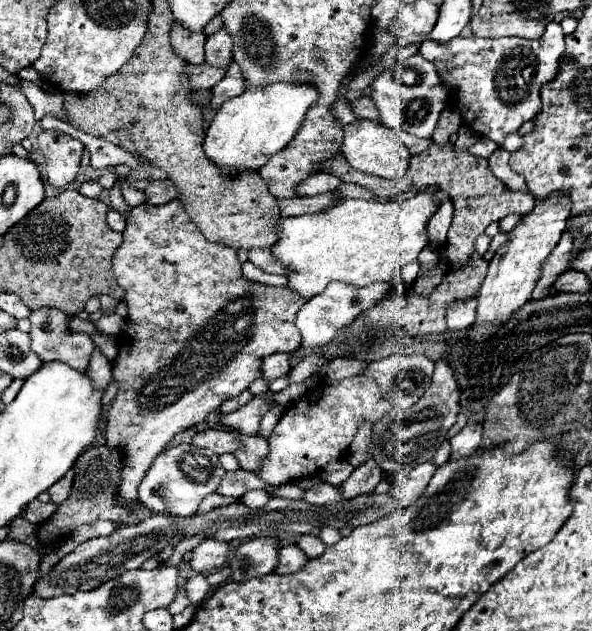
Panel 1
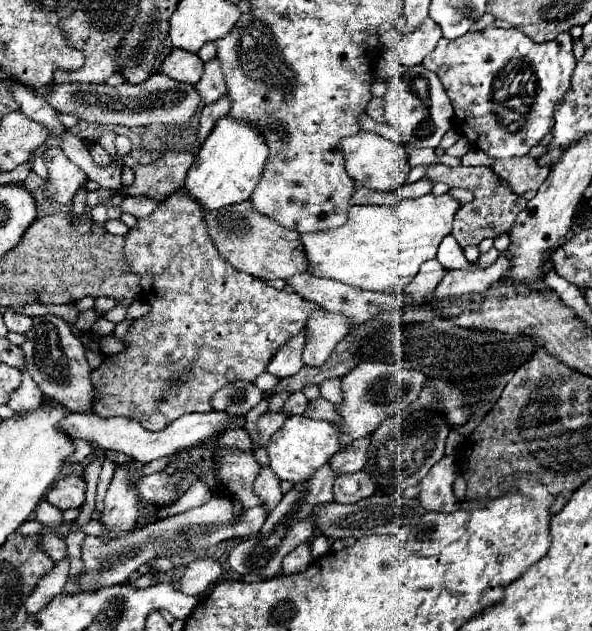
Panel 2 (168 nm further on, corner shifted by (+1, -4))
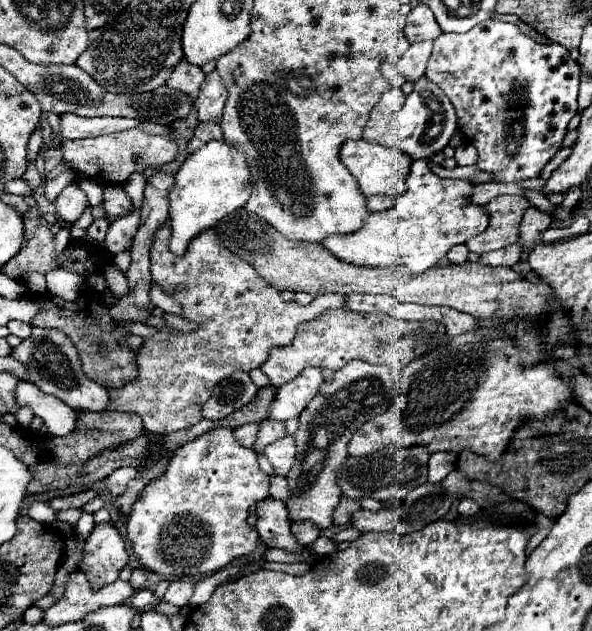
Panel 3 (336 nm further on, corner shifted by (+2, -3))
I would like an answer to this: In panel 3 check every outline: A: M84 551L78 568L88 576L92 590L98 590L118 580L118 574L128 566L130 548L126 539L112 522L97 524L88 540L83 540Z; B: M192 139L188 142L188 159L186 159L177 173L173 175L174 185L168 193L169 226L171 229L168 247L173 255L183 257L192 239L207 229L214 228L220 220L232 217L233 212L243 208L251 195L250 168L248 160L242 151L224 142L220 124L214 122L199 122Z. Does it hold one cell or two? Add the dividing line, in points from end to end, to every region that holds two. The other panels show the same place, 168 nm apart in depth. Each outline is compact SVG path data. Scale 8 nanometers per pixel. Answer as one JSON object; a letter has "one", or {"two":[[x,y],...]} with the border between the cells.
{"A":"one","B":{"two":[[222,138],[206,142],[191,154]]}}

